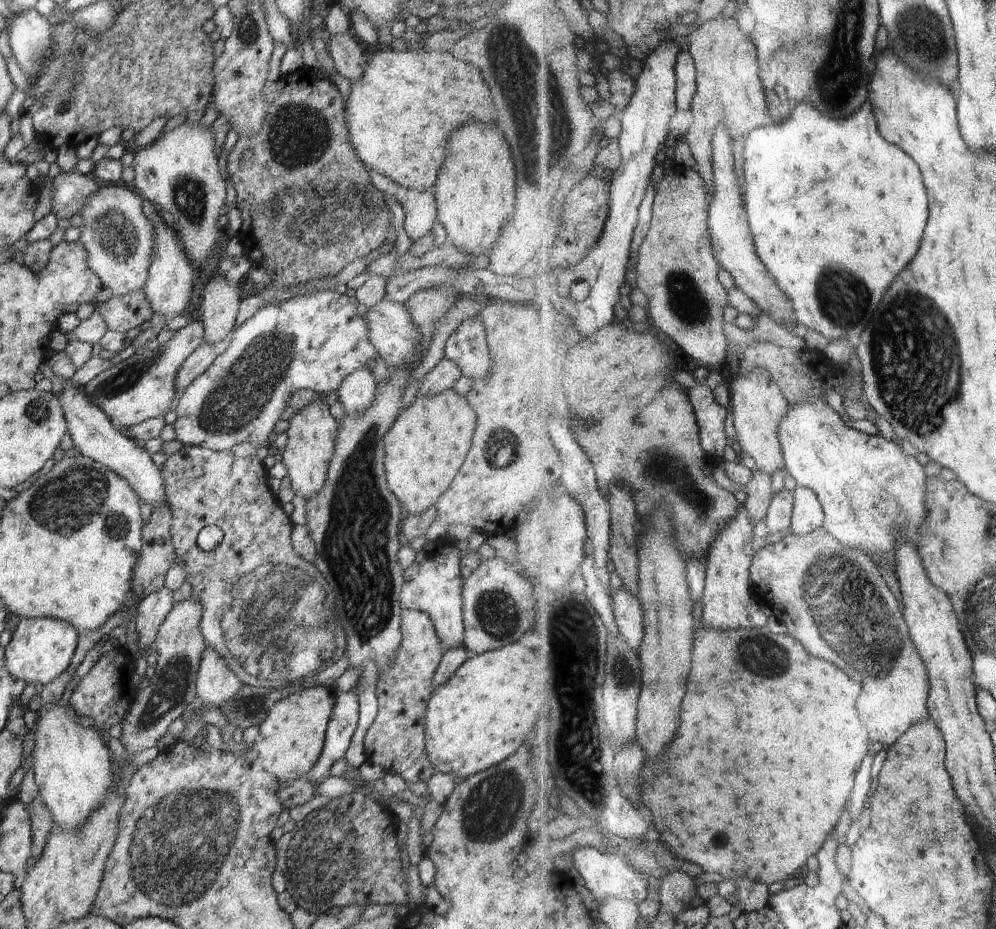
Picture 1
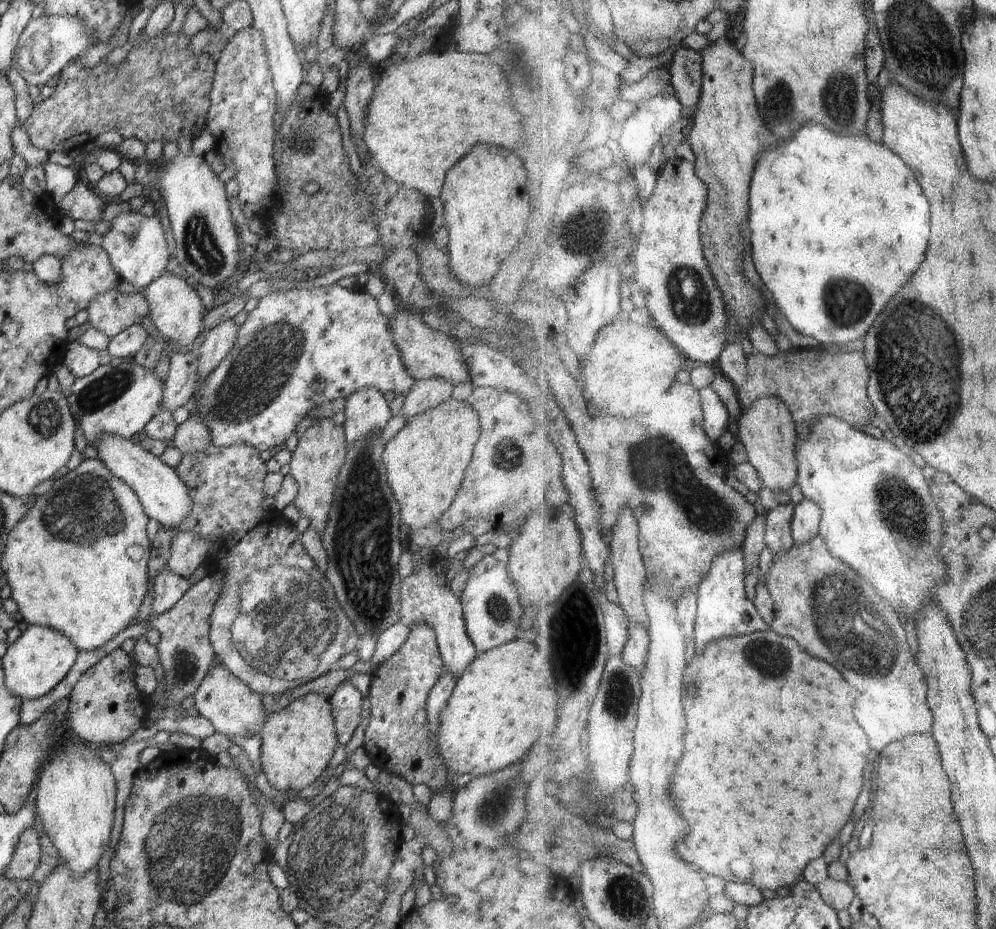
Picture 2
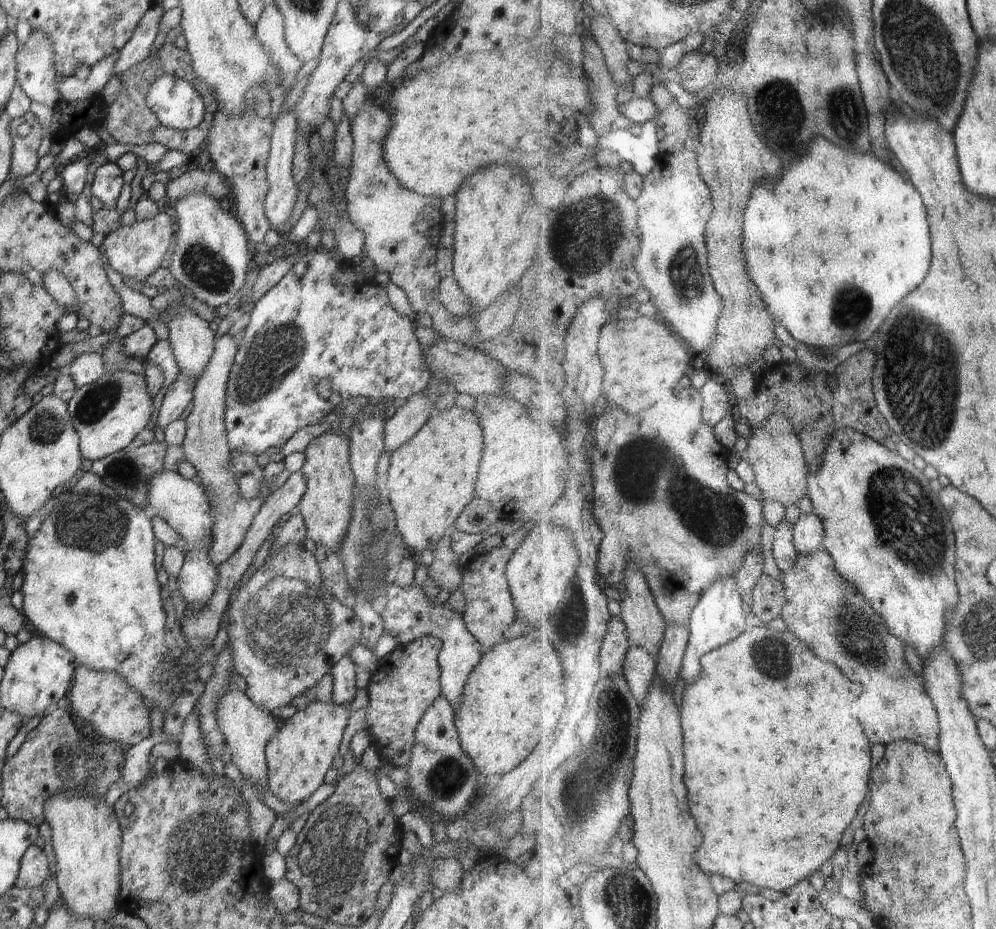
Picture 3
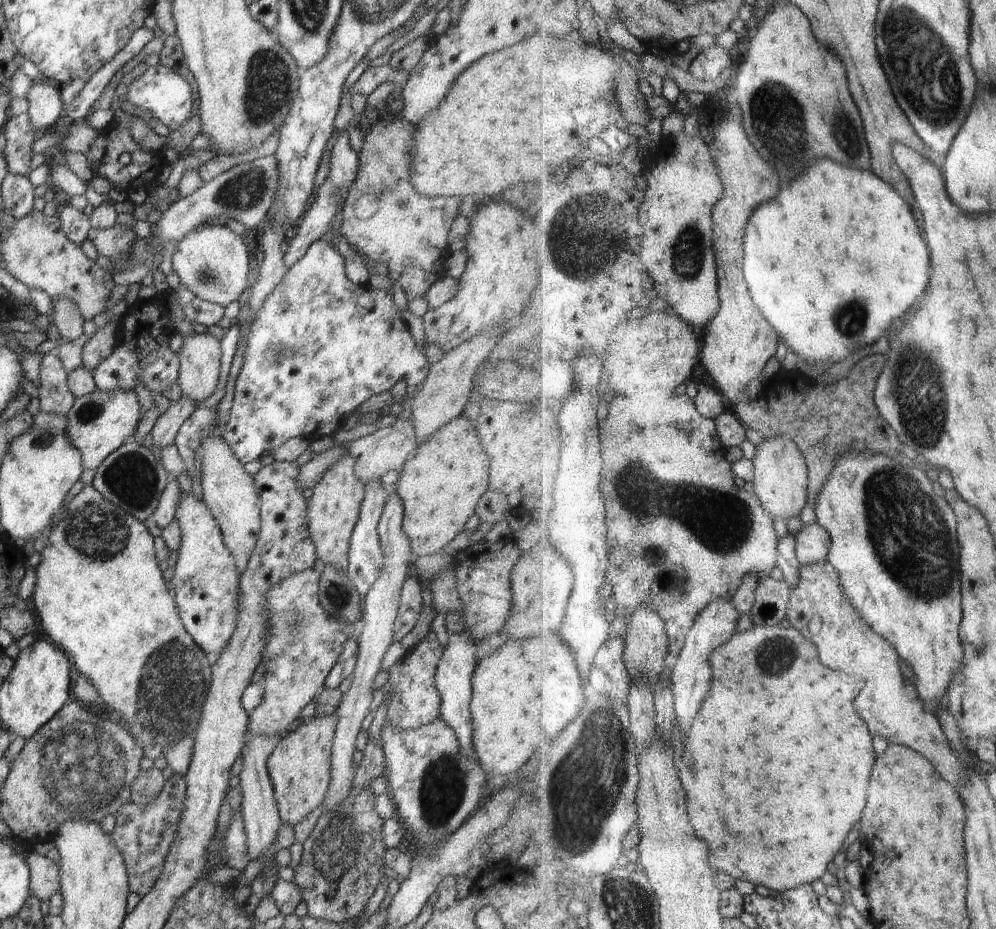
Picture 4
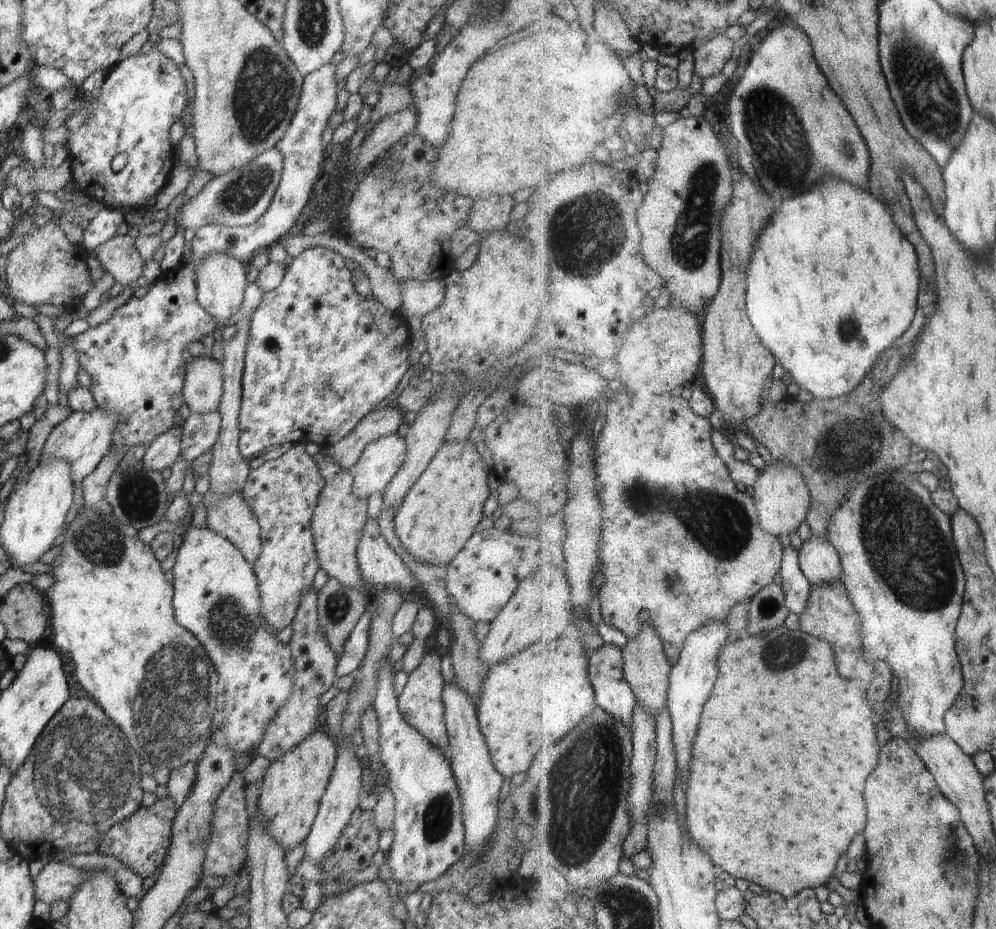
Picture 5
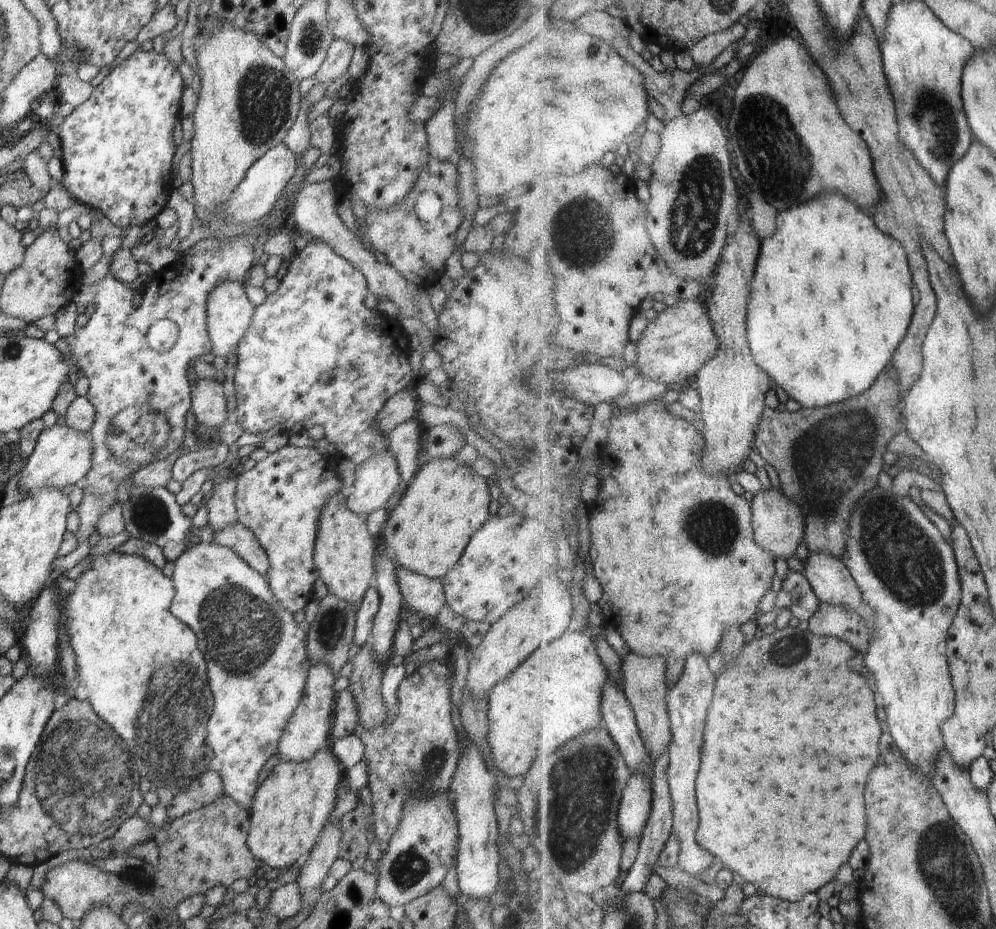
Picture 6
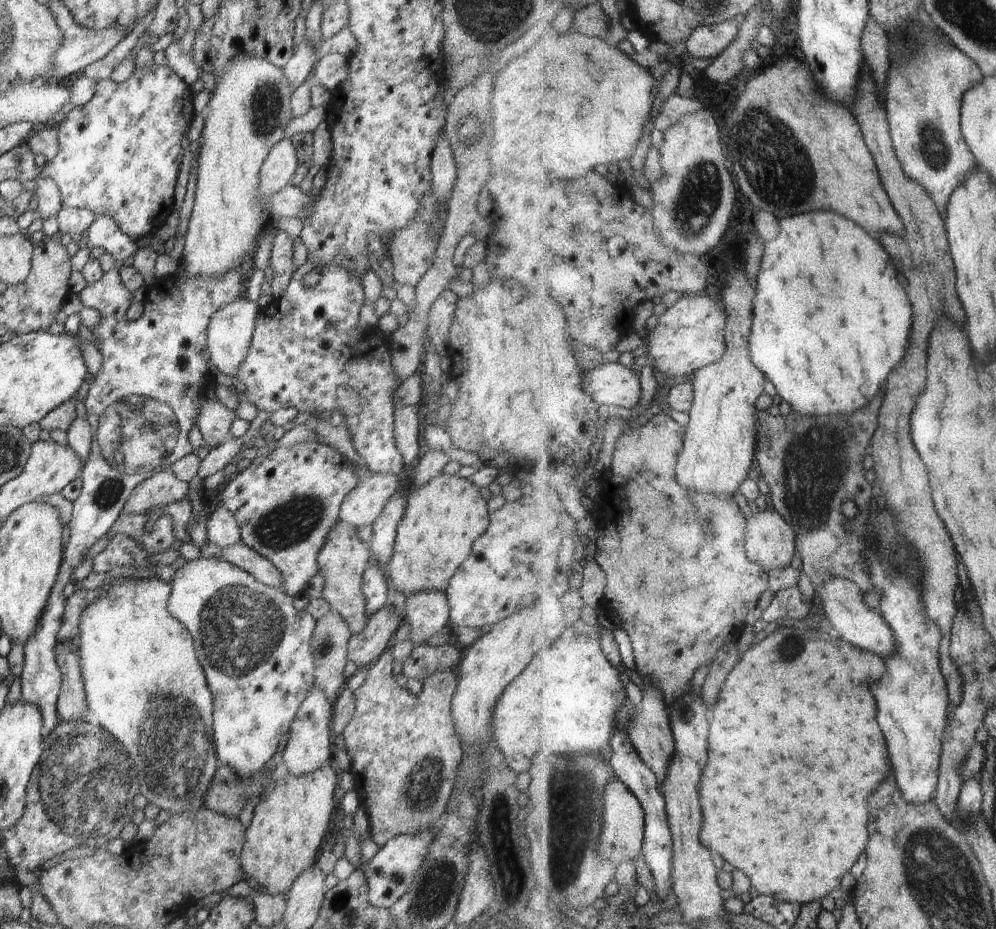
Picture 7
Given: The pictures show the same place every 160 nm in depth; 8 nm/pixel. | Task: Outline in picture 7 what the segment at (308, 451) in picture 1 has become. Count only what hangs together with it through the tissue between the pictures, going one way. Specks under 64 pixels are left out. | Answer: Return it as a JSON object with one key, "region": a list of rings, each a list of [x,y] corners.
{"region":[[[342,520],[336,521],[317,556],[318,572],[325,580],[322,597],[330,604],[331,610],[344,619],[352,635],[362,632],[367,625],[367,604],[361,584],[371,557],[371,552],[364,545],[364,540],[358,537],[356,530],[356,527],[345,524]]]}

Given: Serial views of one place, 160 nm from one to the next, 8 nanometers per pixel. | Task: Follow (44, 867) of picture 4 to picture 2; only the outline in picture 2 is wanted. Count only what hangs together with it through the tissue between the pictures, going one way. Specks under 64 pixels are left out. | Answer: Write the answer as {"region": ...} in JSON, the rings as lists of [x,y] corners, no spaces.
{"region":[[[27,830],[20,836],[20,842],[16,844],[14,858],[4,872],[4,878],[10,881],[32,879],[41,856],[39,835],[35,830]]]}

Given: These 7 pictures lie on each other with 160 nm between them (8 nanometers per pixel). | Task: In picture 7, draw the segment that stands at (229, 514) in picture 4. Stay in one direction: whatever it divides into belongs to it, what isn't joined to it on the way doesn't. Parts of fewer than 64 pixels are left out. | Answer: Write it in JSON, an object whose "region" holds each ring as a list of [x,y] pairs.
{"region":[[[241,540],[222,548],[222,556],[230,564],[252,573],[252,576],[261,583],[281,590],[282,579],[279,570],[265,556],[245,545]]]}

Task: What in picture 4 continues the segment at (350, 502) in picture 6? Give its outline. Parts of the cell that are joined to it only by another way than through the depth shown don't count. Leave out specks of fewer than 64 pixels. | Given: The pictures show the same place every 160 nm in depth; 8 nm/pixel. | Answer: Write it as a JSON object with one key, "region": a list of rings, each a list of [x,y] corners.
{"region":[[[394,418],[386,420],[369,435],[354,441],[339,443],[338,446],[347,449],[354,458],[354,470],[357,479],[362,482],[370,482],[372,479],[380,479],[389,470],[400,471],[403,464],[407,462],[419,446],[415,435],[415,426],[411,418]]]}

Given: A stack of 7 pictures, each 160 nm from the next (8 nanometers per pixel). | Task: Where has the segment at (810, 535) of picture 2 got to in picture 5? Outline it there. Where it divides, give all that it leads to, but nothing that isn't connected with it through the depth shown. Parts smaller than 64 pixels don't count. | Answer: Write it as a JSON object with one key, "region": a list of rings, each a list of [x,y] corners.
{"region":[[[816,534],[800,549],[801,567],[812,585],[843,580],[841,554],[833,542]]]}

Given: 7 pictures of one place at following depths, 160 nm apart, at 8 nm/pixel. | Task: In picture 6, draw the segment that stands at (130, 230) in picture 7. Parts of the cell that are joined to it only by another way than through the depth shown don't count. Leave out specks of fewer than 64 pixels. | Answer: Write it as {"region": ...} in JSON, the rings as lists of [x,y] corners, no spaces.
{"region":[[[141,48],[136,49],[128,58],[122,60],[98,86],[94,87],[90,98],[84,104],[79,104],[75,107],[73,112],[64,119],[64,122],[59,127],[62,151],[60,158],[63,169],[60,184],[70,193],[71,198],[75,198],[78,203],[88,205],[90,208],[102,213],[104,217],[108,217],[108,220],[114,226],[122,228],[123,231],[131,226],[145,224],[154,219],[166,206],[173,190],[172,181],[174,173],[172,170],[172,160],[174,160],[173,156],[177,147],[174,145],[172,134],[176,120],[180,119],[180,99],[185,87],[177,66],[164,53],[158,53],[154,49],[144,51]]]}

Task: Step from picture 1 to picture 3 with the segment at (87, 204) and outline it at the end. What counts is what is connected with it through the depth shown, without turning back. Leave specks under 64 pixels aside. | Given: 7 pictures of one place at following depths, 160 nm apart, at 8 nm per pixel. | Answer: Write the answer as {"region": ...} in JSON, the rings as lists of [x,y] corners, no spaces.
{"region":[[[162,211],[154,218],[138,221],[130,226],[122,226],[118,230],[114,230],[105,236],[103,241],[108,264],[122,277],[134,278],[134,280],[144,283],[150,274],[154,274],[161,267],[168,243],[172,242],[172,237],[176,233],[176,222],[176,216],[171,217]]]}

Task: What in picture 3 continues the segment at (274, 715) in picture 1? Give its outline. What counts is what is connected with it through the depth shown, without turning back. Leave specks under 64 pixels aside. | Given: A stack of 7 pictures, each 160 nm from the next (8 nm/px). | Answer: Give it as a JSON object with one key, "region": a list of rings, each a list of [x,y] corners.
{"region":[[[316,702],[286,719],[265,750],[268,789],[278,800],[284,804],[300,804],[324,784],[326,773],[333,766],[334,757],[339,752],[351,714],[351,704]]]}

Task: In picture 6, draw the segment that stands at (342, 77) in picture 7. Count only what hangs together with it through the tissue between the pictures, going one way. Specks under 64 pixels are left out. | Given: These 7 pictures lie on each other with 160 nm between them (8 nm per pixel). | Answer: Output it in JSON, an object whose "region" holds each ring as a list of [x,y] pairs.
{"region":[[[334,39],[328,47],[326,60],[322,63],[316,76],[312,78],[313,84],[330,80],[333,82],[348,72],[350,59],[354,54],[354,45],[346,40]]]}

